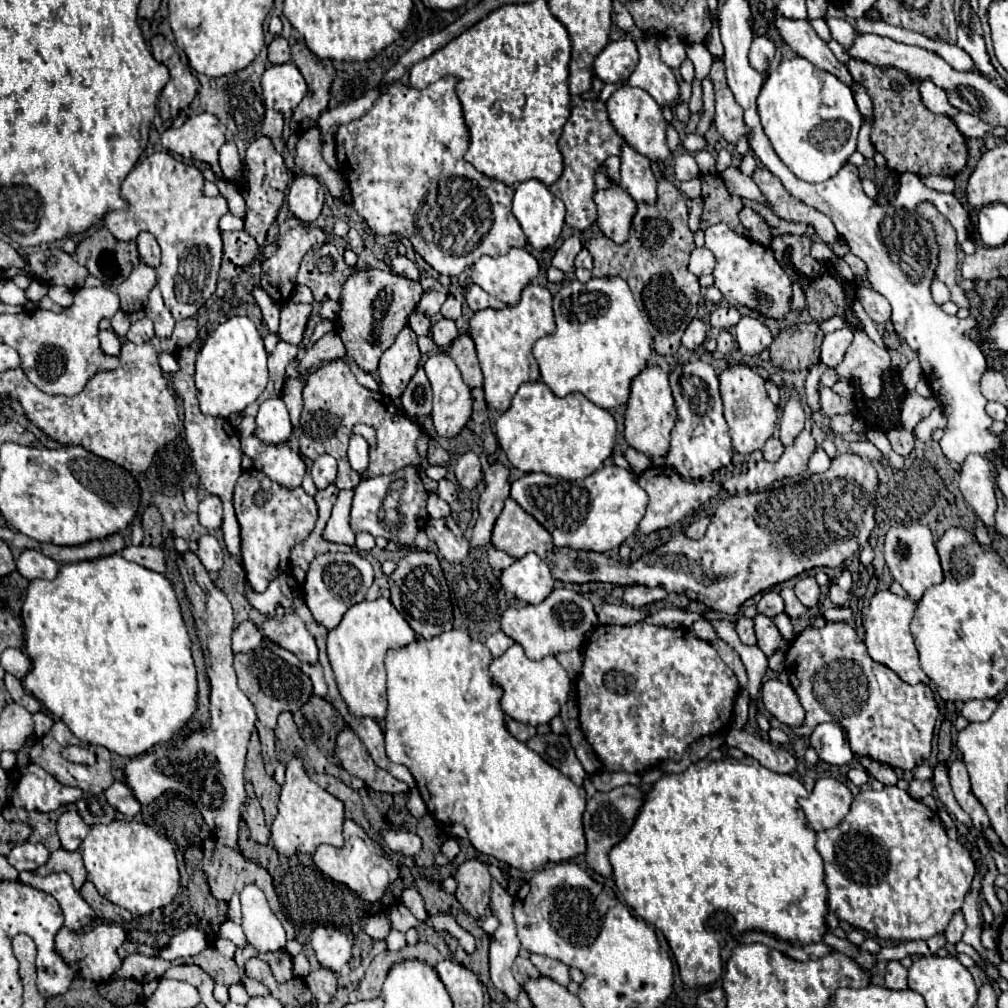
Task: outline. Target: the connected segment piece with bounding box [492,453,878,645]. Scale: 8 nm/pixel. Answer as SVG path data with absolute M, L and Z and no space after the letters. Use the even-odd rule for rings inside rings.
M856 453L838 455L832 459L828 477L822 481L824 483L816 483L812 479L796 481L796 493L794 489L780 489L780 499L774 491L732 495L718 505L718 511L712 515L712 523L702 539L690 539L686 533L674 535L668 543L642 555L634 563L622 563L604 553L556 547L552 543L552 535L512 497L506 499L506 505L494 523L492 545L518 559L534 551L552 567L552 577L564 583L600 581L664 587L668 593L700 599L706 605L712 605L712 609L736 617L736 633L740 641L744 645L756 645L752 619L738 615L744 601L814 567L838 567L868 541L876 527L874 509L878 473L870 461ZM844 485L848 485L848 489L844 489ZM774 507L778 507L778 533L772 523ZM760 515L764 515L764 521L760 521Z

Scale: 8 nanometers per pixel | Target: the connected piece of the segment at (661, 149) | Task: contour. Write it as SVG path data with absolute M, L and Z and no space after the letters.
M624 85L620 89L616 89L612 93L612 97L606 101L606 107L608 107L608 115L612 119L612 125L616 127L616 131L624 137L624 141L628 145L632 145L638 153L646 155L648 159L652 161L658 161L658 159L666 159L670 155L670 149L666 145L666 121L662 117L662 111L658 107L658 103L642 89L638 87L630 87L630 85Z

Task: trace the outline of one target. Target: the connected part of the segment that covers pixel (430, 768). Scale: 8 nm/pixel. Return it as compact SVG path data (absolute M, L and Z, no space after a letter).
M464 629L444 631L432 639L418 637L406 647L390 649L386 653L386 755L390 761L408 767L428 811L438 821L446 825L460 823L468 829L470 843L476 851L494 855L498 861L522 871L534 871L548 861L568 861L586 851L582 829L586 791L582 787L576 789L574 785L572 793L572 781L568 777L548 765L538 753L526 747L526 743L520 743L510 735L500 707L504 691L488 673L490 661L492 653L488 647L482 641L472 639Z

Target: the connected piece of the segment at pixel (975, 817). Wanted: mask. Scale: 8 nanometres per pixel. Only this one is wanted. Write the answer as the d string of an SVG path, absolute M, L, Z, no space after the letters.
M954 761L954 763L948 767L948 777L950 777L950 785L952 785L952 791L954 791L956 801L958 801L958 805L970 815L972 825L974 825L976 829L980 829L980 831L986 829L986 827L990 827L986 809L982 807L982 803L974 797L974 793L972 793L972 789L970 789L966 765L964 765L962 761Z

